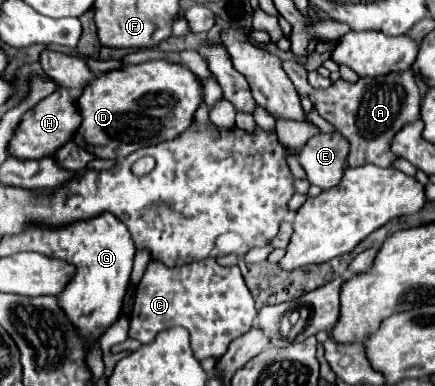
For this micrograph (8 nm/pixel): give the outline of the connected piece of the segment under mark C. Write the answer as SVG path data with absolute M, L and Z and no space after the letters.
M206 258L186 266L168 268L150 260L144 278L136 286L134 308L130 316L130 338L150 344L160 330L182 326L190 332L194 356L222 356L230 342L254 326L254 298L240 274L238 266L224 268L216 260Z

